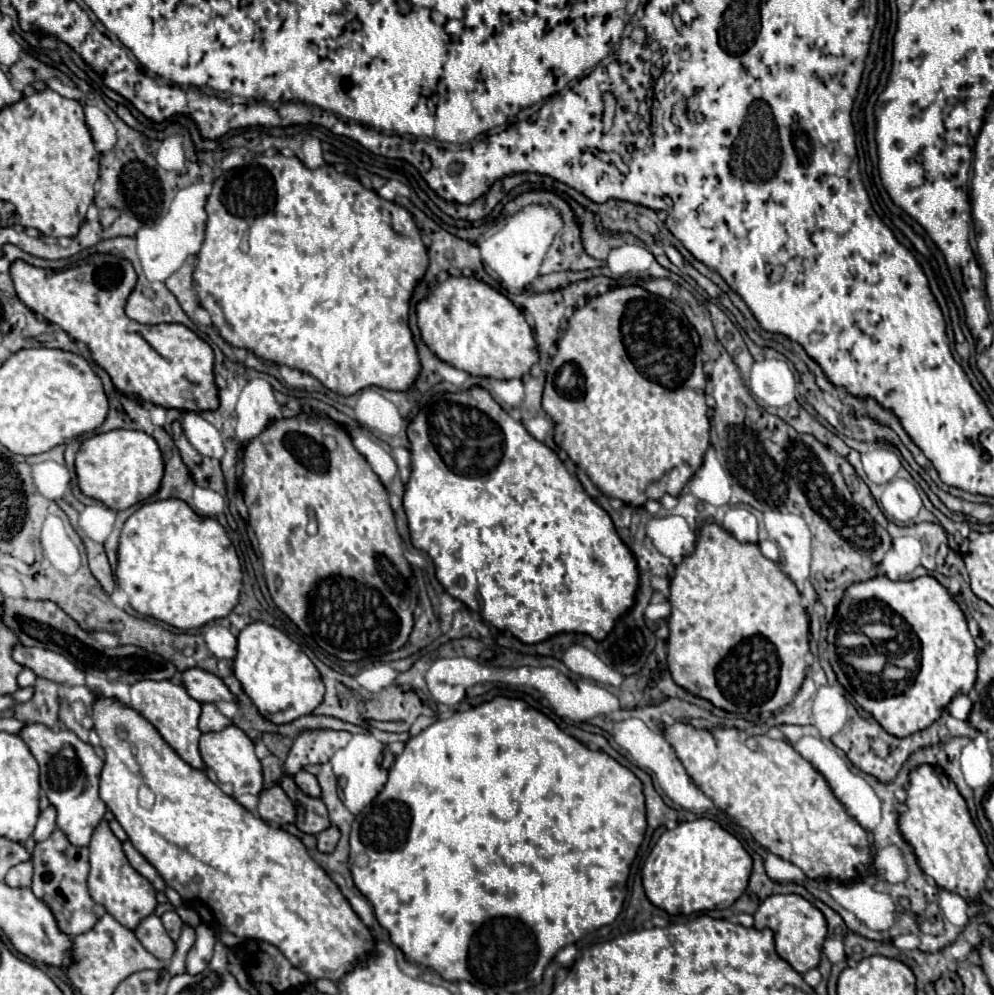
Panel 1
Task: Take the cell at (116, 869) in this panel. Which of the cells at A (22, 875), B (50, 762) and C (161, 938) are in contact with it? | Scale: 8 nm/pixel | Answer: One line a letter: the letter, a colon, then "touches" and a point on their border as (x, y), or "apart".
A: apart
B: touches (93, 831)
C: touches (141, 919)

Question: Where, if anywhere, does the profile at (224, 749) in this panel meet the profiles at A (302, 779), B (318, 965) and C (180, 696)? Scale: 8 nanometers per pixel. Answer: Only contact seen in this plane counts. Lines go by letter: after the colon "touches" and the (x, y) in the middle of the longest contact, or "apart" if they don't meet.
A: apart
B: touches (218, 782)
C: touches (199, 752)

